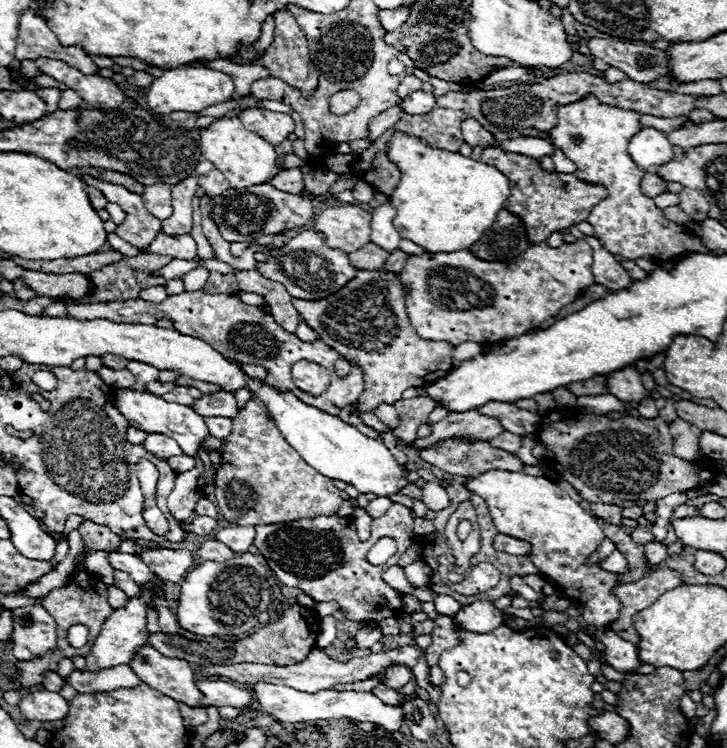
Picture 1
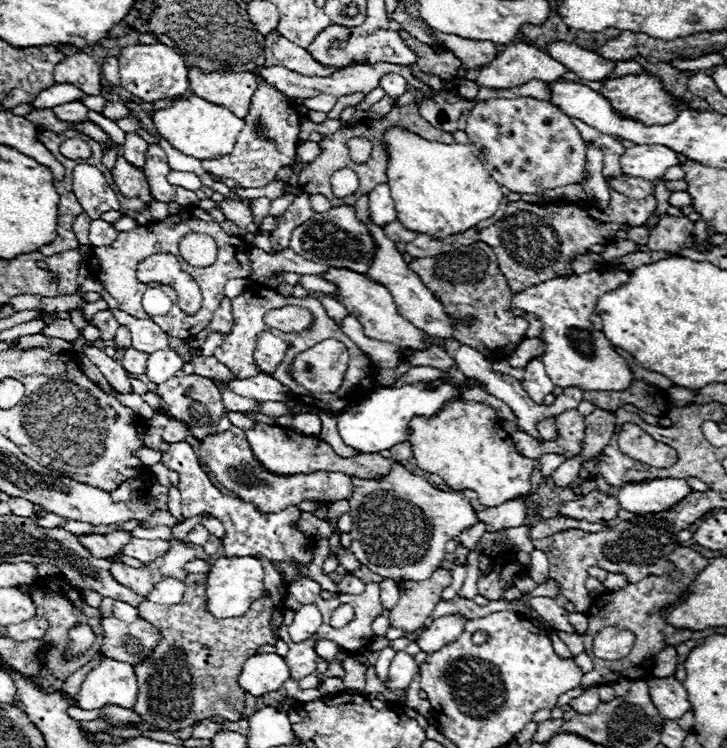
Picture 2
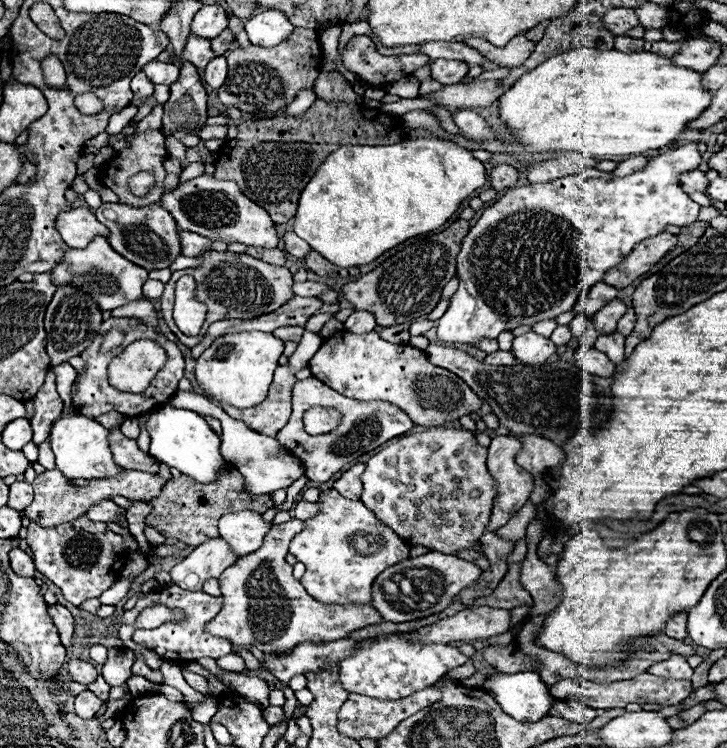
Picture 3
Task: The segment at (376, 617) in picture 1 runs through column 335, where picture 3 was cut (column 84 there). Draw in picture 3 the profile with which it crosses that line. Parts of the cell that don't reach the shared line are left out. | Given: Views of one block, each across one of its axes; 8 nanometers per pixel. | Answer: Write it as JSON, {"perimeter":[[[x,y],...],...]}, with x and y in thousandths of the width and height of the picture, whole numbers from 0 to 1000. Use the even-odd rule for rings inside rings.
{"perimeter":[[[118,690],[74,706],[58,706],[41,698],[36,725],[47,738],[50,762],[61,767],[66,775],[72,775],[85,789],[88,799],[99,807],[113,807],[121,799],[135,799],[143,789],[149,789],[165,770],[157,754],[162,749],[171,749],[173,738],[165,714],[149,709],[146,698],[127,698]],[[121,722],[127,725],[121,727]]]}

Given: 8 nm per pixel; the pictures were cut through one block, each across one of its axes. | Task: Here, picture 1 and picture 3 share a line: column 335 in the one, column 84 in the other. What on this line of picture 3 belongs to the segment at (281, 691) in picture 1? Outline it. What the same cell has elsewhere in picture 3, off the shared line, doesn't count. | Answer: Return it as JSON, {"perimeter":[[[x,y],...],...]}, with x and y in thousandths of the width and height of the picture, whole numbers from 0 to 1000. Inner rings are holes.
{"perimeter":[[[116,922],[113,928],[105,930],[105,955],[113,960],[127,960],[140,941],[143,939],[135,930],[129,930],[124,922]]]}

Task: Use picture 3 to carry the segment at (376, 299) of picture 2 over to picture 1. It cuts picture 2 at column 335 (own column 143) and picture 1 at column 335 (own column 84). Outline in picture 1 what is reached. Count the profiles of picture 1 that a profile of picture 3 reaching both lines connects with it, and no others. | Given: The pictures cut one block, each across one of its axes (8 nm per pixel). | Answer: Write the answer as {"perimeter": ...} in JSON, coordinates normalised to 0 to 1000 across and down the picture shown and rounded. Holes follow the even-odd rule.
{"perimeter":[[[418,307],[410,316],[404,316],[396,326],[380,334],[380,345],[374,345],[366,353],[355,353],[355,364],[363,372],[380,374],[393,382],[402,398],[410,401],[443,401],[454,396],[457,390],[468,388],[473,380],[479,380],[490,366],[492,358],[484,356],[479,337],[468,332],[454,332],[446,326],[448,316],[435,307]]]}

